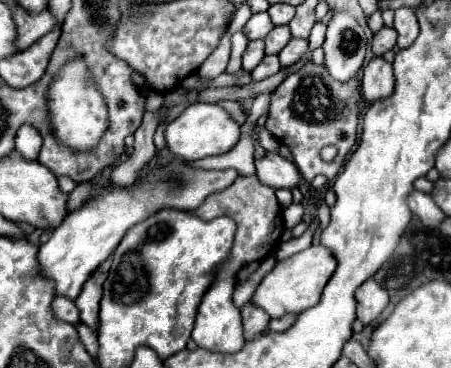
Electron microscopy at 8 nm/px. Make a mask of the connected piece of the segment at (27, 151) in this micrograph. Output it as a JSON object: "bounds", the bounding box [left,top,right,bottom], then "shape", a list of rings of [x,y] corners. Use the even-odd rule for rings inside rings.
{"bounds":[16,124,42,160],"shape":[[[22,124],[16,132],[16,150],[22,152],[24,158],[36,160],[38,152],[40,152],[40,146],[42,146],[40,132],[30,124]]]}

